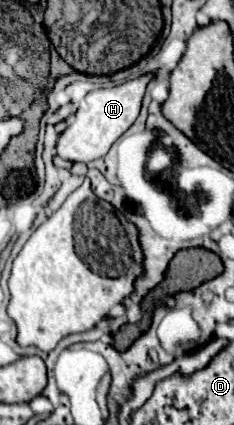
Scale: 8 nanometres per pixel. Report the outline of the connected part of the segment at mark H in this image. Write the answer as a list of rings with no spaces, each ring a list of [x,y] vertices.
[[[146,73],[146,75],[140,75],[132,81],[126,81],[116,87],[90,91],[84,99],[86,101],[84,109],[78,109],[74,123],[60,135],[58,145],[56,145],[58,155],[68,161],[86,161],[86,163],[94,161],[98,157],[104,157],[108,153],[108,149],[112,147],[112,143],[134,125],[134,121],[140,113],[140,107],[142,107],[142,97],[144,97],[146,85],[154,77],[156,77],[154,73]]]

